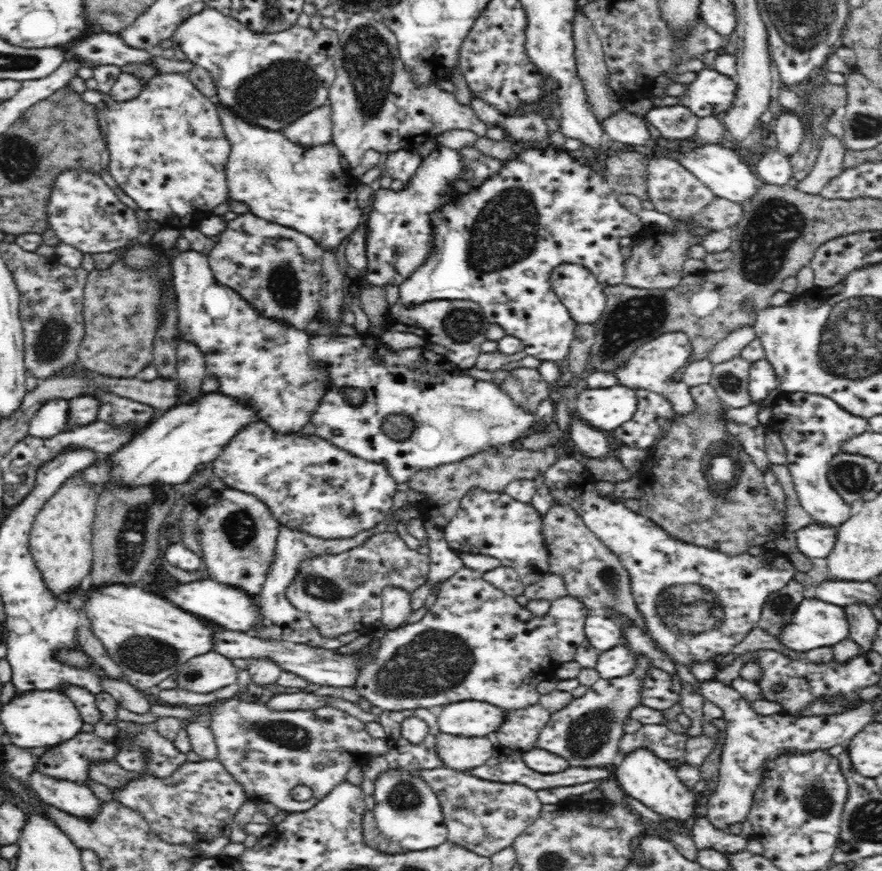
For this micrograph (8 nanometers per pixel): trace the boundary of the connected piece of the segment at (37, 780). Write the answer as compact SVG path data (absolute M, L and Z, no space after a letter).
M36 768L31 775L31 788L44 804L76 818L90 820L101 810L101 801L87 786L42 775Z

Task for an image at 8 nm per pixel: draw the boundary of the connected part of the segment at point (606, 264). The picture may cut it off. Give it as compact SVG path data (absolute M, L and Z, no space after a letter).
M524 146L518 149L518 155L511 161L506 161L504 166L500 168L494 176L484 180L478 188L473 188L467 194L460 194L460 198L456 200L448 200L448 204L442 204L432 214L432 231L434 231L434 240L432 240L432 250L428 254L428 258L424 260L424 264L420 264L418 268L403 284L400 284L399 302L406 308L431 302L432 300L470 300L472 303L478 304L488 322L497 324L504 329L506 335L520 339L528 350L528 355L537 358L539 361L554 362L563 364L568 358L572 339L575 339L575 331L577 323L570 317L566 306L560 302L549 280L552 270L556 266L562 264L581 264L585 266L598 279L603 286L616 286L624 284L625 277L625 258L620 253L619 240L622 236L634 236L644 227L642 219L633 212L628 211L624 206L618 203L616 199L618 193L605 181L602 174L598 173L593 165L581 160L578 154L573 154L563 149L554 148L552 146L544 149L534 149L530 146Z

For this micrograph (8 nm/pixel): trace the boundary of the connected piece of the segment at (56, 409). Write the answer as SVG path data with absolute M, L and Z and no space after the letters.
M52 399L42 404L29 423L28 435L35 438L50 439L69 432L77 426L68 419L68 400Z

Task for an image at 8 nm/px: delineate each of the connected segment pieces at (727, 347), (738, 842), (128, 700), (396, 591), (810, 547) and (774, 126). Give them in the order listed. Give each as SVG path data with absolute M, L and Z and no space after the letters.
M747 325L732 332L726 338L719 340L712 351L708 354L708 359L712 365L721 364L732 360L733 357L741 357L742 350L750 344L756 337L753 326Z
M695 816L692 826L692 842L698 850L712 848L722 852L744 851L747 840L716 829L706 816Z
M102 676L101 685L104 691L116 698L122 708L138 714L144 714L150 710L152 704L149 694L141 693L132 687L132 683L123 679Z
M387 586L381 592L382 618L384 626L389 629L400 627L412 612L411 596L407 590Z
M818 523L795 532L797 548L810 558L826 558L836 542L837 528Z
M792 111L791 113L776 114L770 127L776 133L777 147L784 156L790 157L791 154L794 154L805 138L805 128Z

